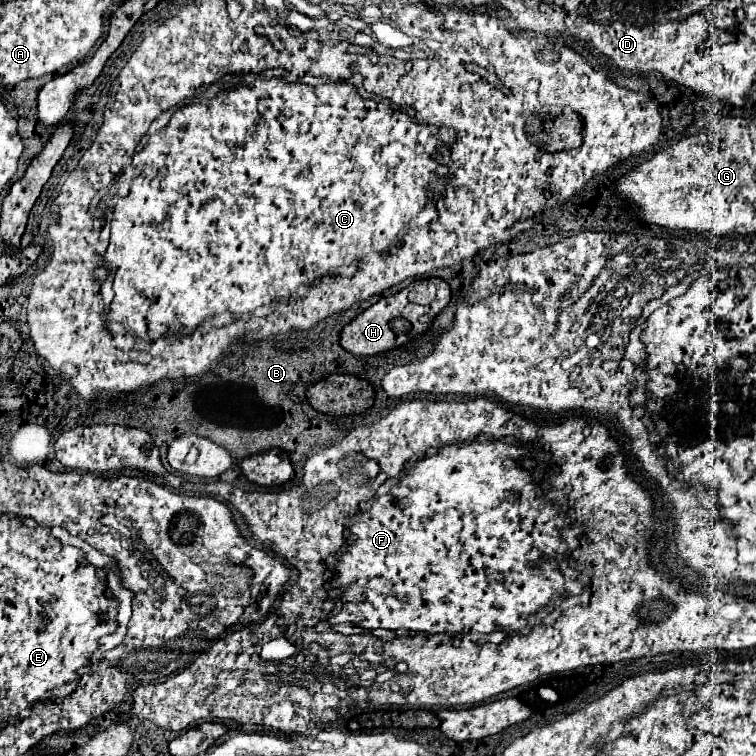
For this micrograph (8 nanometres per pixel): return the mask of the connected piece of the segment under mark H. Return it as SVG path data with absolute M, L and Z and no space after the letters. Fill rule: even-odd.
M428 278L434 286L436 286L436 298L428 304L428 306L420 306L420 304L412 304L408 300L408 294L410 290L414 288L414 284L410 284L408 288L400 290L398 294L394 296L386 296L386 298L380 298L374 306L366 308L360 316L356 316L350 324L344 326L342 334L340 334L340 344L344 350L348 350L350 354L354 356L378 356L378 354L384 354L384 352L390 352L394 348L400 348L404 346L406 342L422 336L424 332L428 332L430 324L434 322L434 318L450 304L450 286L448 282L444 282L442 278ZM408 324L414 324L408 332Z

